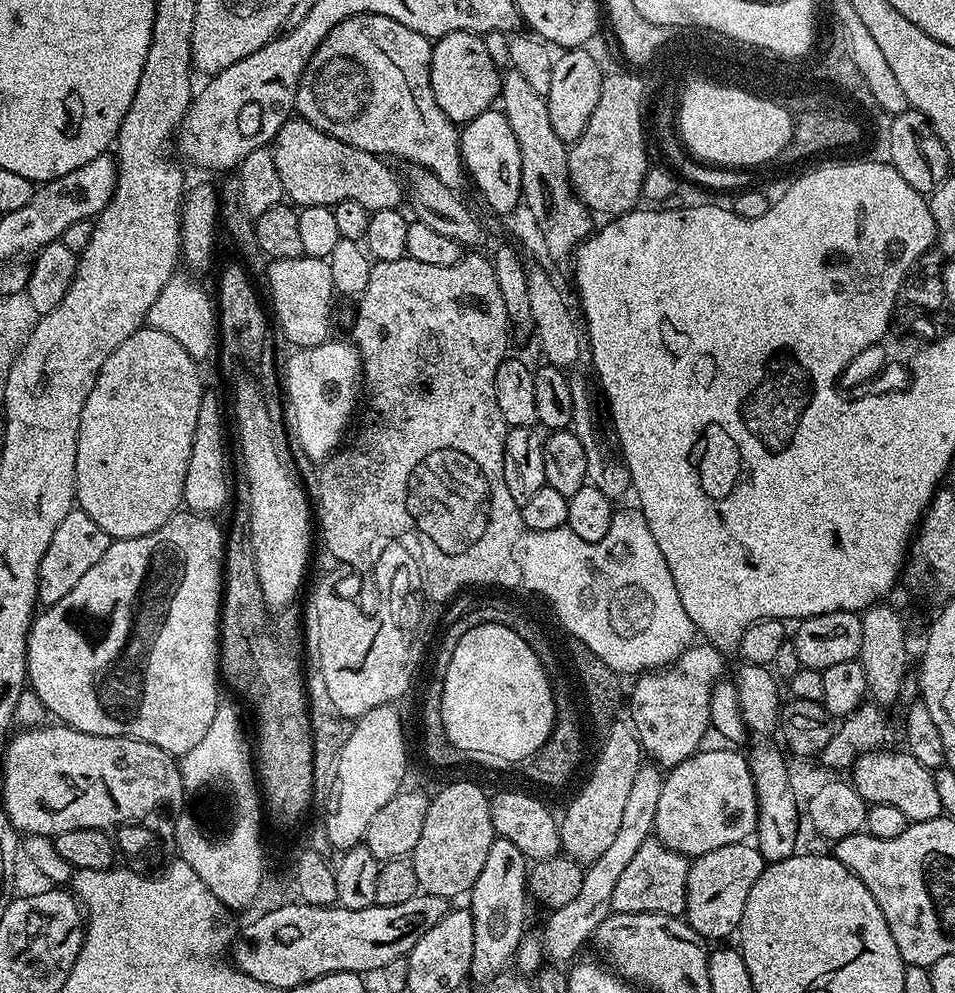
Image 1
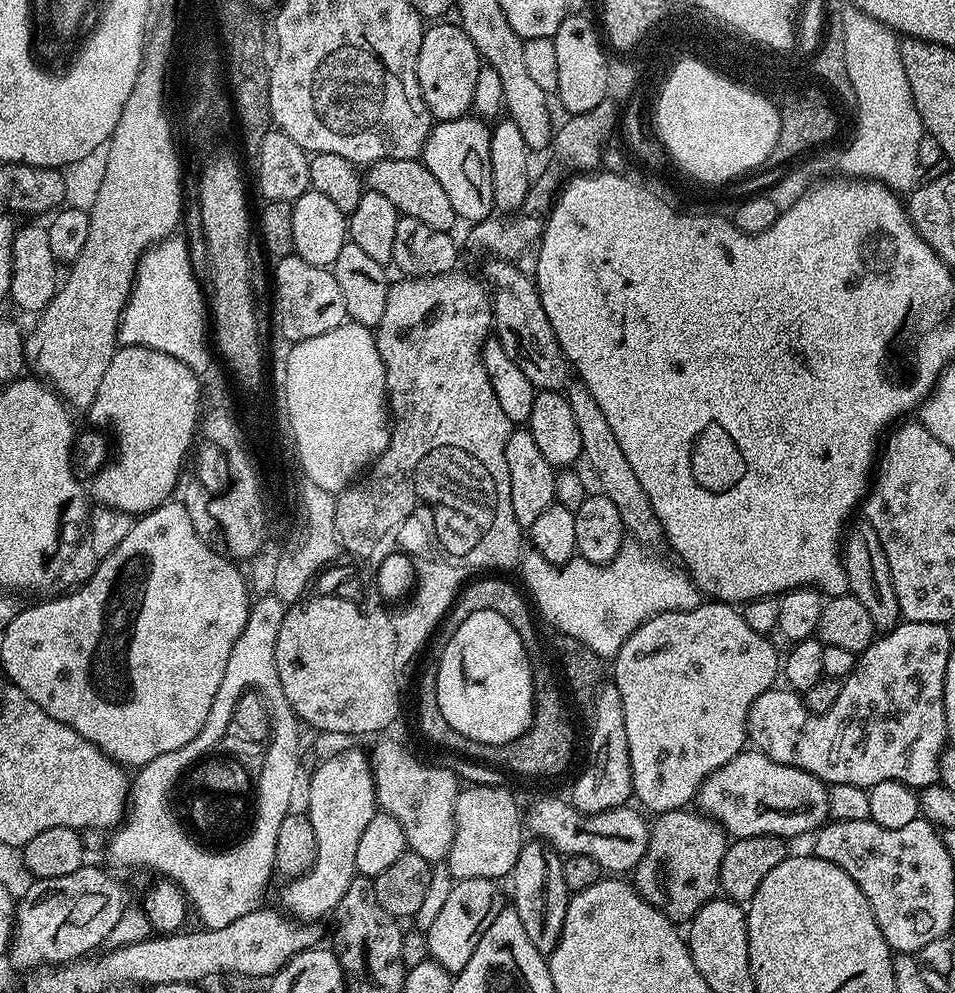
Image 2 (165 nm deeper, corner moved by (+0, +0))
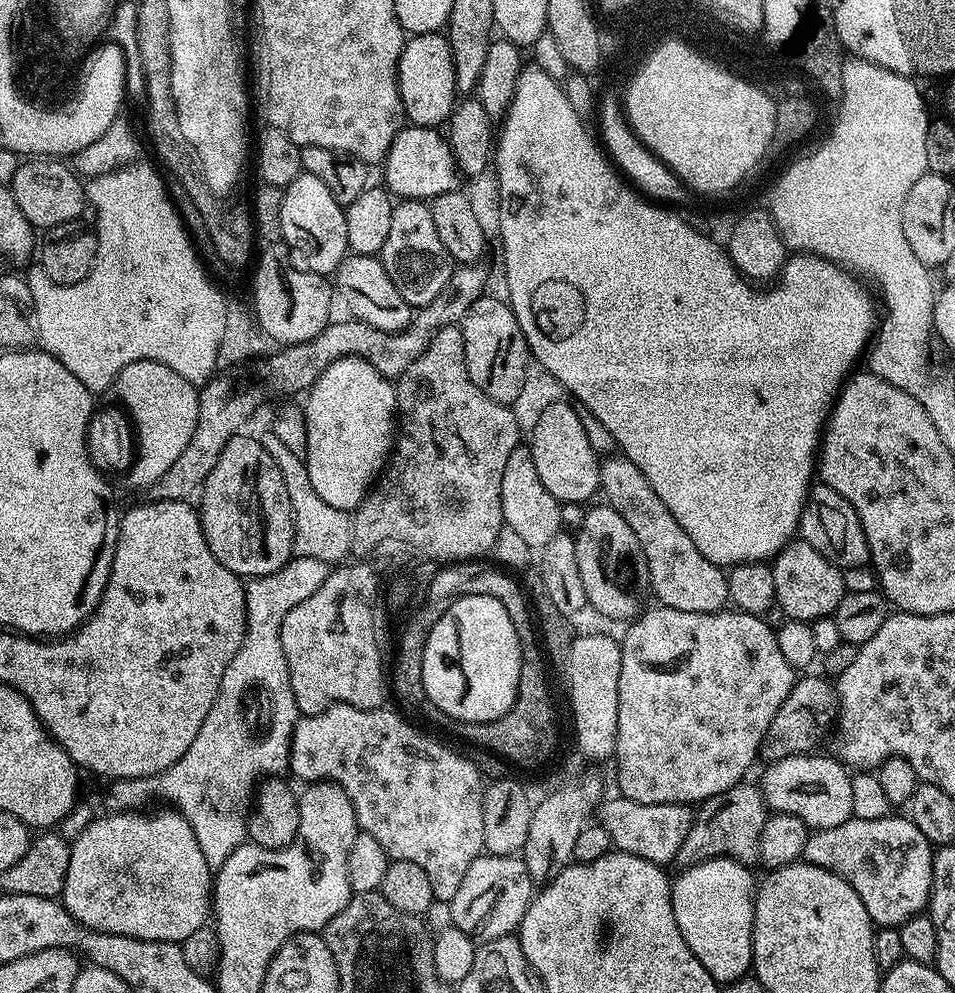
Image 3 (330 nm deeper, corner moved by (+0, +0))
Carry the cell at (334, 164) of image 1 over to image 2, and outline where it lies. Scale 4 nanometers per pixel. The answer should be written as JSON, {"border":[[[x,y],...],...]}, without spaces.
{"border":[[[419,159],[379,160],[369,164],[366,168],[366,184],[371,191],[383,194],[389,202],[394,202],[401,216],[418,218],[426,222],[426,226],[434,226],[434,230],[442,230],[446,233],[451,233],[452,227],[458,224],[454,205],[451,204],[446,190]]]}

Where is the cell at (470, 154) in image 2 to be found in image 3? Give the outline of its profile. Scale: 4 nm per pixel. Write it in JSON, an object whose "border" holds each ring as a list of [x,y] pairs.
{"border":[[[401,127],[394,138],[388,155],[382,161],[384,180],[393,197],[405,200],[424,200],[438,194],[457,191],[458,169],[452,147],[445,133],[434,128]]]}

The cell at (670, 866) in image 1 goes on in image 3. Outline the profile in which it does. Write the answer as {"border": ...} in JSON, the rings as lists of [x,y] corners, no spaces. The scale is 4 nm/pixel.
{"border":[[[749,782],[736,784],[717,796],[703,801],[695,813],[695,820],[678,850],[675,863],[680,866],[701,864],[703,860],[714,860],[726,856],[740,864],[755,865],[760,859],[760,839],[770,809],[764,802],[763,791]]]}

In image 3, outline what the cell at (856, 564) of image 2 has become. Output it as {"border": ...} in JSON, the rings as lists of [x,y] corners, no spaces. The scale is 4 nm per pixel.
{"border":[[[819,482],[813,483],[808,501],[800,515],[800,526],[798,529],[799,539],[804,540],[818,554],[826,557],[831,564],[836,564],[841,570],[850,567],[862,567],[869,563],[868,543],[866,534],[862,530],[862,522],[858,522],[858,514],[838,490],[830,490],[830,486]]]}

